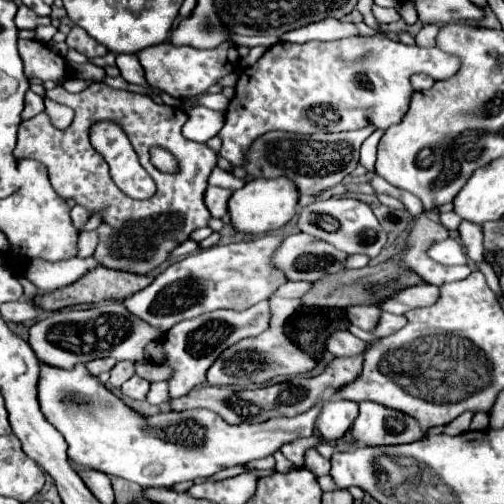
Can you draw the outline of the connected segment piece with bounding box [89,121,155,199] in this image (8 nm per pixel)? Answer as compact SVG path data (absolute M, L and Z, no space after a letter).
M97 121L97 123L93 123L91 129L89 129L89 139L91 139L93 149L97 149L97 153L101 153L103 159L107 161L107 165L111 169L111 177L117 183L117 187L121 187L121 191L125 191L133 199L149 199L149 195L153 195L155 181L141 167L139 157L137 157L135 149L131 147L129 137L125 135L125 131L121 127L117 127L115 121Z

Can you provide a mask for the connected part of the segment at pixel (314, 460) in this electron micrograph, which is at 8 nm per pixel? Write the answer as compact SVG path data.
M305 453L305 467L311 471L311 473L315 473L317 477L321 477L321 475L327 475L329 473L329 459L325 459L325 457L321 457L319 453Z

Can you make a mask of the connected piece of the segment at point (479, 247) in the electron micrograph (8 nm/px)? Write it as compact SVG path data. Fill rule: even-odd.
M463 221L459 225L459 233L461 233L461 239L463 239L463 245L467 249L469 259L475 263L483 262L483 251L485 251L483 249L483 227L469 223L469 221Z

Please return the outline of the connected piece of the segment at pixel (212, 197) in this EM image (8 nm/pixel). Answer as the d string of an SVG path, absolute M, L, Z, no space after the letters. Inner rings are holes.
M207 187L205 189L205 195L203 195L203 201L205 201L205 207L209 209L209 213L213 217L223 217L227 215L227 201L231 197L233 191L229 189L223 189L223 187Z

